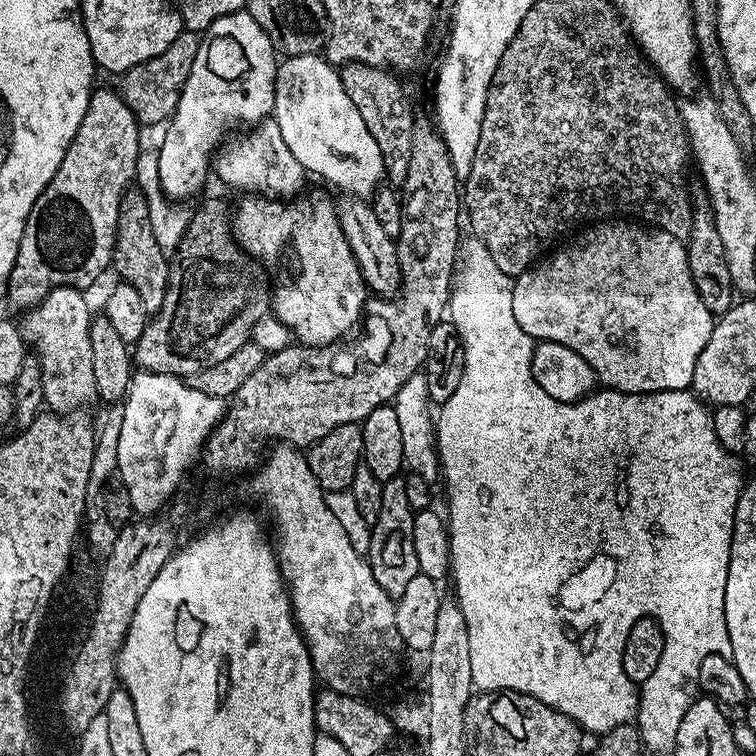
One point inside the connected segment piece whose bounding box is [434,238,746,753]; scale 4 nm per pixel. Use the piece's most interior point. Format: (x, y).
(568, 522)

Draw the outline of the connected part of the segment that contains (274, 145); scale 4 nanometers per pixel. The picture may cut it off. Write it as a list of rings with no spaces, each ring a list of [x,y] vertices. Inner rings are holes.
[[[275,119],[261,120],[249,132],[252,133],[245,140],[230,145],[228,149],[225,147],[215,157],[215,175],[217,172],[230,187],[244,188],[240,190],[248,194],[263,194],[268,198],[299,197],[296,195],[304,188],[306,173],[302,162],[298,162],[298,158],[290,154],[290,146],[286,146],[282,130],[276,125]]]

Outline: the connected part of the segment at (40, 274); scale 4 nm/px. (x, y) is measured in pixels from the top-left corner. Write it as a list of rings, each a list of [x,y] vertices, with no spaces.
[[[97,87],[93,91],[88,100],[88,113],[82,118],[82,126],[78,126],[78,134],[74,134],[72,145],[62,158],[62,166],[58,166],[54,178],[50,178],[46,190],[42,190],[38,202],[34,202],[26,218],[18,258],[10,270],[7,303],[12,303],[19,310],[35,308],[42,298],[46,298],[46,294],[56,288],[88,290],[104,271],[109,271],[116,245],[120,203],[124,193],[129,191],[131,184],[128,183],[136,180],[136,164],[142,151],[140,131],[140,121],[115,87]]]

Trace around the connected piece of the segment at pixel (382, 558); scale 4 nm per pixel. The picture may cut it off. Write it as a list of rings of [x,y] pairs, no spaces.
[[[403,475],[383,481],[382,507],[378,522],[374,522],[370,527],[371,536],[366,559],[374,574],[374,582],[378,582],[378,586],[382,586],[388,596],[399,598],[404,595],[406,586],[420,574],[418,557],[414,555],[414,513],[406,499]]]

